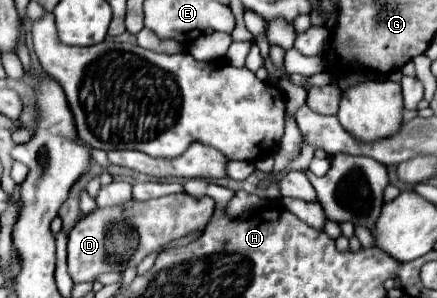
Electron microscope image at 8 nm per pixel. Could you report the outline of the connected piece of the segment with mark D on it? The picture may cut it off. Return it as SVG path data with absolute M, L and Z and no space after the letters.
M168 194L154 200L130 200L118 206L96 208L74 224L68 234L68 272L74 282L96 282L104 272L124 272L136 268L148 254L160 252L172 240L202 232L216 208L210 196L192 198L190 194Z

